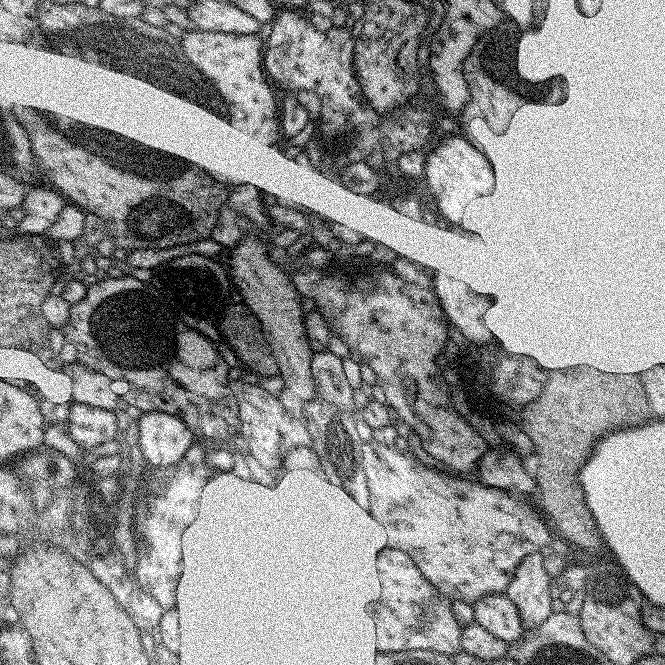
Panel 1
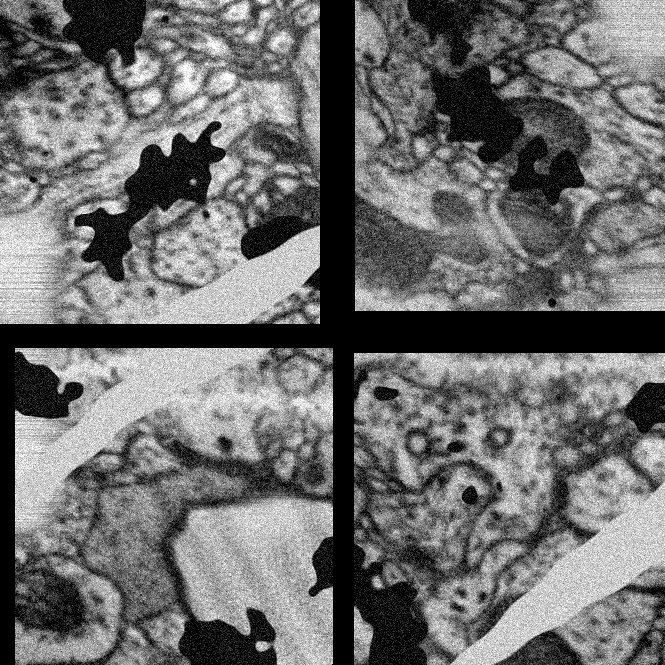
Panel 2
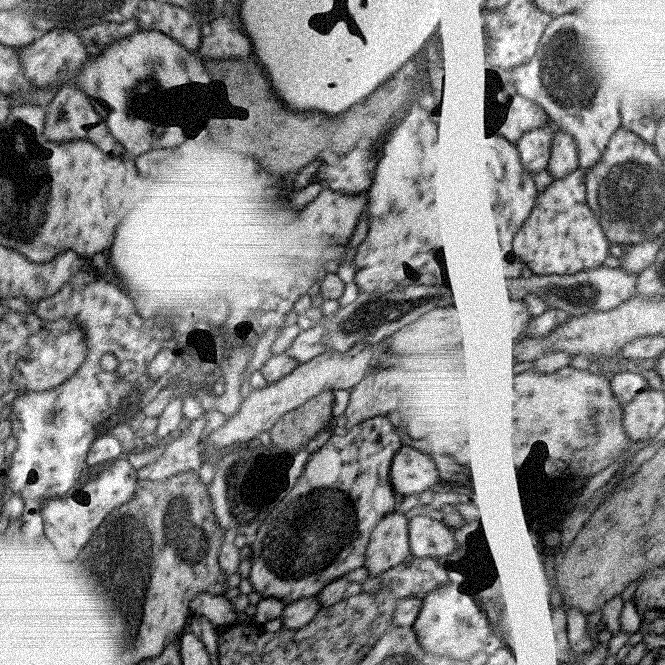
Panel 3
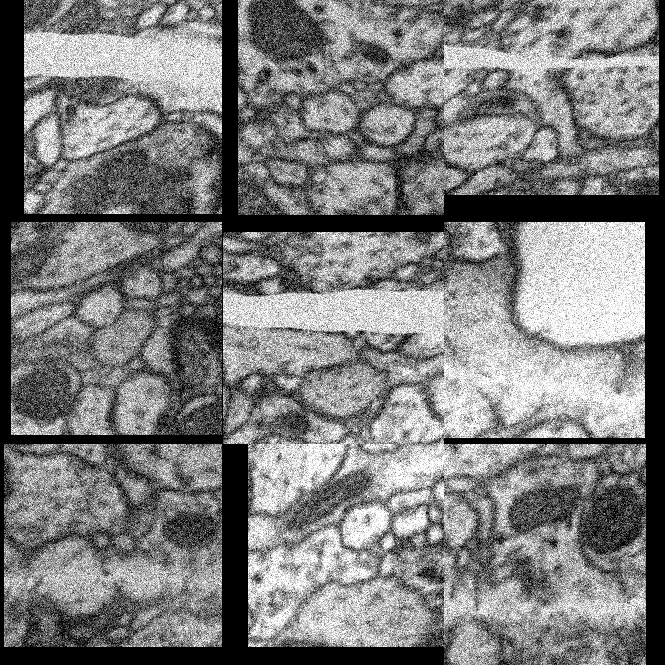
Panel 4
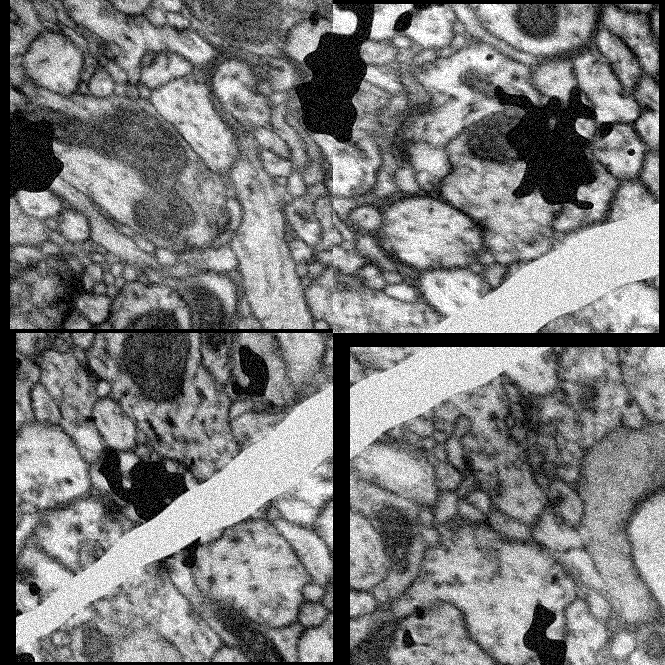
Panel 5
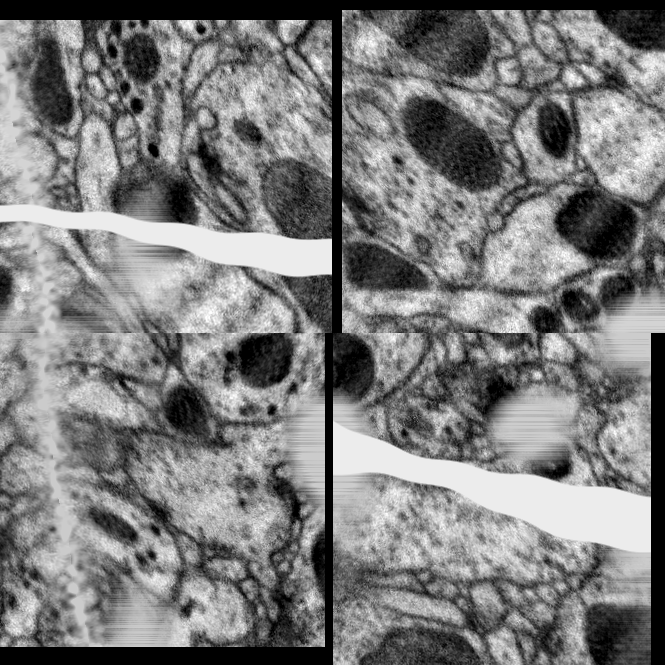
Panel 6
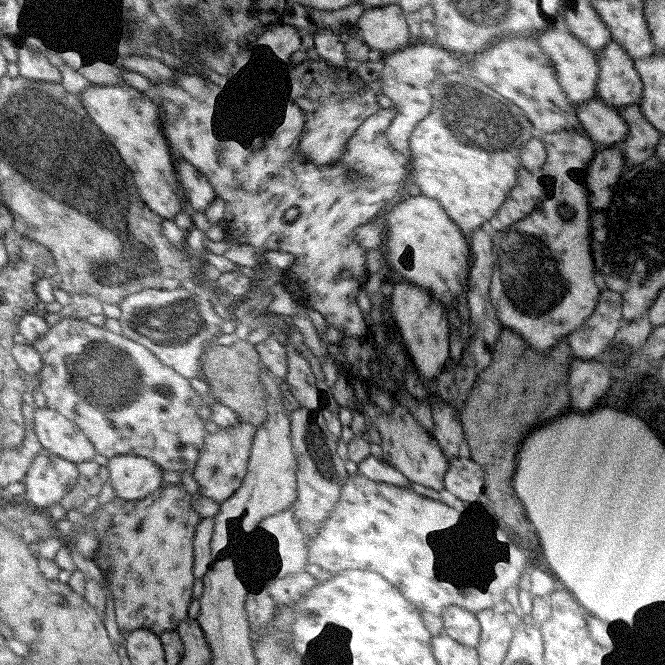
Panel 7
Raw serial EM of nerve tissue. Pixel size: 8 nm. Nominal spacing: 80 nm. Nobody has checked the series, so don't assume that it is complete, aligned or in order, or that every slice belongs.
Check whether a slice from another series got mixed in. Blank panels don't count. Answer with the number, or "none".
6

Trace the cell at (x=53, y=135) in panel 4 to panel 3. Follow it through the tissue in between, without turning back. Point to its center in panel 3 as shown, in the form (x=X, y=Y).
(x=52, y=427)

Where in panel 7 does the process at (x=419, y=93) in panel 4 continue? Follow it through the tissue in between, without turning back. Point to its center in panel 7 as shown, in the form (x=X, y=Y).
(x=135, y=478)

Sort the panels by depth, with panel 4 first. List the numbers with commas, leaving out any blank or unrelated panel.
4, 5, 1, 3, 2, 7

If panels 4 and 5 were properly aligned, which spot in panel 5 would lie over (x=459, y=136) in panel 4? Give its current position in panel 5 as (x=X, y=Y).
(x=355, y=521)

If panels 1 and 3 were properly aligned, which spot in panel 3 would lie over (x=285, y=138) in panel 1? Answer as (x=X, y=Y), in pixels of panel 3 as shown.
(x=124, y=450)

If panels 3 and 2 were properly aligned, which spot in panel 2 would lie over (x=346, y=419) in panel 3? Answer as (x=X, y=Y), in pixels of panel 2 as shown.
(x=658, y=187)

